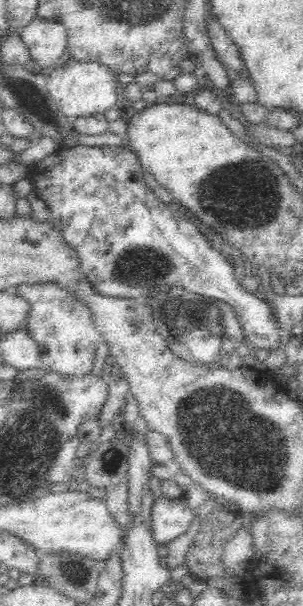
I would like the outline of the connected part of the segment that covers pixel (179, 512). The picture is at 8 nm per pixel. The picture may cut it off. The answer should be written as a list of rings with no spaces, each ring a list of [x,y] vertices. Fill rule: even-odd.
[[[158,495],[151,510],[151,524],[158,543],[164,547],[187,531],[194,514],[195,510],[189,505]]]

